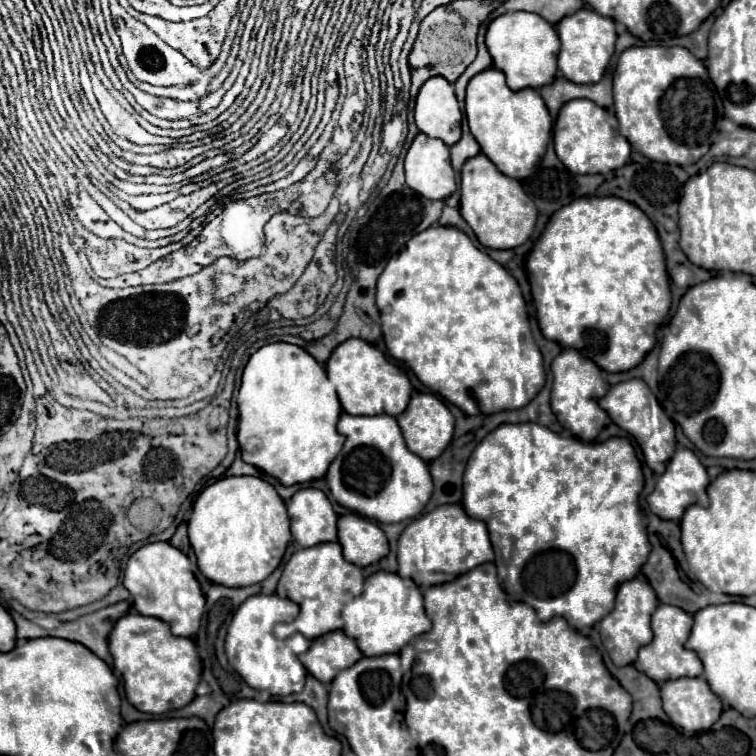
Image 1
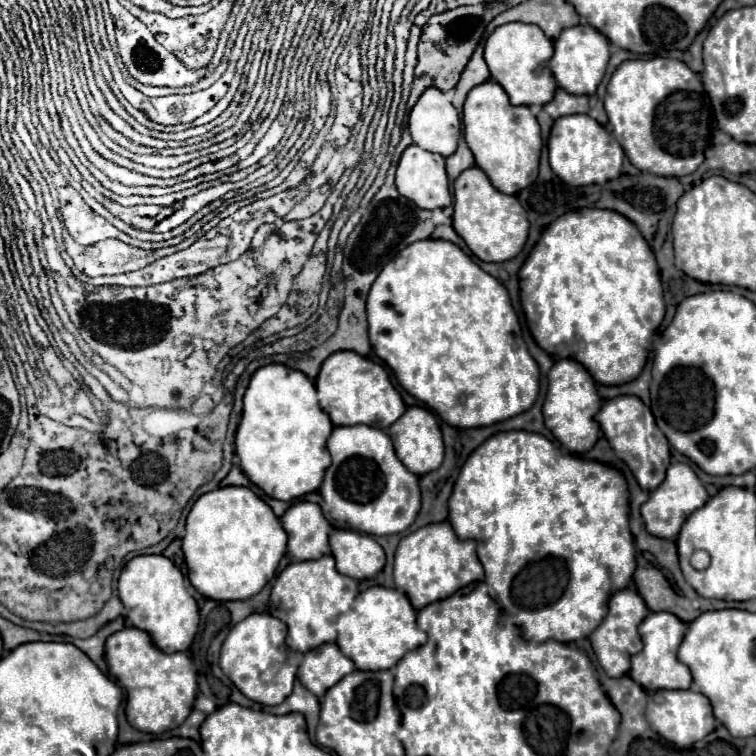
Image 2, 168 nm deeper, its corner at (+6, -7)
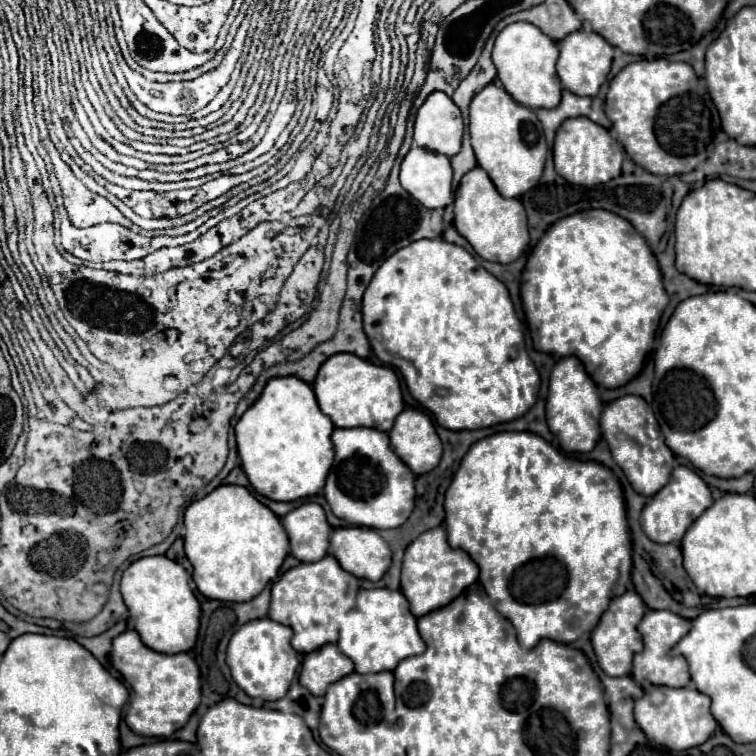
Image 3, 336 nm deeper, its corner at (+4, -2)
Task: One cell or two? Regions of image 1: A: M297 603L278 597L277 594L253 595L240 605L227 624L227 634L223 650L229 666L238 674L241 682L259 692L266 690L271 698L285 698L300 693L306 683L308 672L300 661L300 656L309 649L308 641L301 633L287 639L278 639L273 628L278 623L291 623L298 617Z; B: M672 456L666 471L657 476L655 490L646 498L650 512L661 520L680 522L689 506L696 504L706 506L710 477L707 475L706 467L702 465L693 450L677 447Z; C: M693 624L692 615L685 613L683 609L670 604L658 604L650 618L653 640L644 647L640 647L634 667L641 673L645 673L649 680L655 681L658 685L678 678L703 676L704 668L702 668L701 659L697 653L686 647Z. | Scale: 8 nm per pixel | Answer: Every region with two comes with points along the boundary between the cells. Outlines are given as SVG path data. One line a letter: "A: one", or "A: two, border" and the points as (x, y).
A: one
B: one
C: one

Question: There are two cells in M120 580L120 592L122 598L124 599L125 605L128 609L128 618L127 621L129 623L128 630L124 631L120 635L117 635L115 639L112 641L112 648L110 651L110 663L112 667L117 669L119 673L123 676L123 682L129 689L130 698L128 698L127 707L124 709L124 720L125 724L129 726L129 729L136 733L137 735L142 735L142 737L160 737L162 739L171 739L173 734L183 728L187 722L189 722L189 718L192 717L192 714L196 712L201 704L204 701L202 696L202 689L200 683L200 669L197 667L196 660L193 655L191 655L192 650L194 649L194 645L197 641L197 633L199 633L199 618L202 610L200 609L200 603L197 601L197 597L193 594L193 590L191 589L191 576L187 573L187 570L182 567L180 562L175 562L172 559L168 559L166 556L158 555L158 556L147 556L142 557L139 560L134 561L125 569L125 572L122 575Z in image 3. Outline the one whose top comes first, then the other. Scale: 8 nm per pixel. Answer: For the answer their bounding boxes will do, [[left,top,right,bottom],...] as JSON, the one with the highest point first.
[[120,555,202,655],[110,627,204,739]]

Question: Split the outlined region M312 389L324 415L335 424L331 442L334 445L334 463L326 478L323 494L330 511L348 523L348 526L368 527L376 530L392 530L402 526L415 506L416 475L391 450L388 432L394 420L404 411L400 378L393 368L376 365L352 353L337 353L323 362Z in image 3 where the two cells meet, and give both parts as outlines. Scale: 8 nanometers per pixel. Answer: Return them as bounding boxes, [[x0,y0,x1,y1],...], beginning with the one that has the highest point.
[[312,353,405,432],[323,427,416,530]]

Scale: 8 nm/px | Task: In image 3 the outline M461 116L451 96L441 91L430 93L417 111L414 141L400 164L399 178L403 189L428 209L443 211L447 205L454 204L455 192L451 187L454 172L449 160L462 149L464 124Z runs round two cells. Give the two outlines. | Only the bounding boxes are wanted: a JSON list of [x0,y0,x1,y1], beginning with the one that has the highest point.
[[413,91,464,158],[399,144,455,211]]

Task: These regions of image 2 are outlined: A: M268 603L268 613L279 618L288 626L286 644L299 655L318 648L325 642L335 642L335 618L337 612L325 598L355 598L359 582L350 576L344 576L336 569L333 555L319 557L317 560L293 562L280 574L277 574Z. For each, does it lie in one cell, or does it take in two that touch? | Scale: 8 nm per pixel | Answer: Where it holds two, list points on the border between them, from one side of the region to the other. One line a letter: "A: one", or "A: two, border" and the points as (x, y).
A: one

